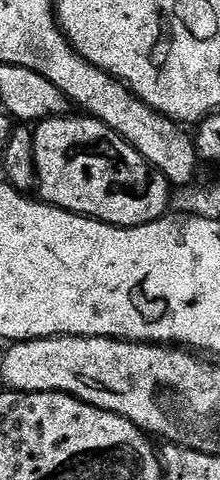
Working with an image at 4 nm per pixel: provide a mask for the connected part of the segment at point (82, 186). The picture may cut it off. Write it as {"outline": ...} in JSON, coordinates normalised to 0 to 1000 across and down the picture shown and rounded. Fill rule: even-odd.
{"outline":[[[395,238],[236,242],[159,260],[145,285],[164,392],[195,423],[241,425],[255,433],[359,450],[405,450],[414,458],[459,458],[468,467],[514,467],[527,475],[623,475],[768,448],[764,423],[791,402],[786,385],[736,360],[700,354],[700,346],[682,346],[682,338],[664,338],[664,329],[645,329],[645,321],[627,321],[591,296],[573,296],[455,250],[427,250]]]}

